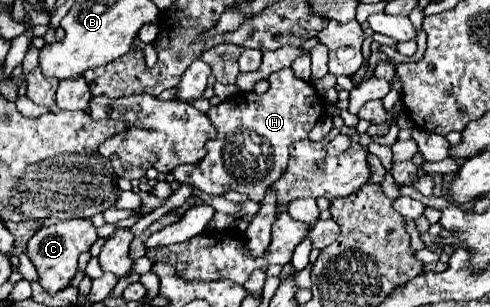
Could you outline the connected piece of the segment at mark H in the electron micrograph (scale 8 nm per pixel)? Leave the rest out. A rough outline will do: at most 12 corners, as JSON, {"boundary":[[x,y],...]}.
{"boundary":[[279,70],[265,94],[207,110],[217,138],[173,170],[207,194],[261,202],[287,150],[325,114],[311,82]]}

